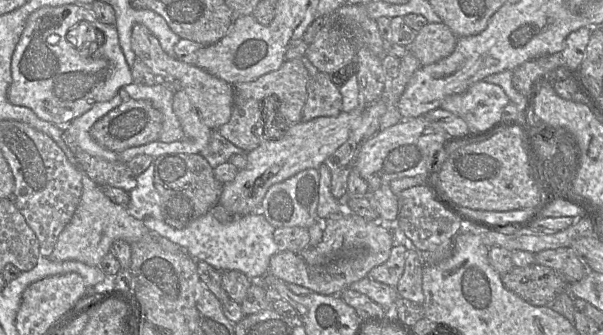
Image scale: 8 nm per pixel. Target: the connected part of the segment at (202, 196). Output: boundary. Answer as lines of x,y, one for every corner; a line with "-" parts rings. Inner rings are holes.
171,153
154,158
154,186
159,195
164,221
183,229
207,214
219,201
223,185
214,176
214,169
201,154

